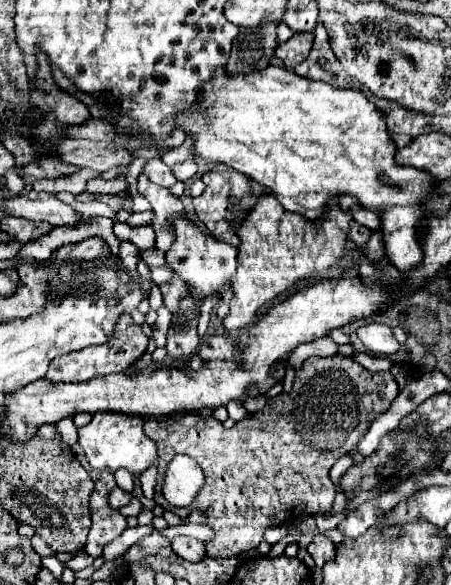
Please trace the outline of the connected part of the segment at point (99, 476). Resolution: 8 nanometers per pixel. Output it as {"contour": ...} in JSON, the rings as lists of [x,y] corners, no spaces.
{"contour":[[[73,445],[73,451],[75,451],[79,463],[85,467],[85,471],[89,471],[89,477],[95,483],[95,491],[93,491],[91,503],[89,503],[93,525],[89,529],[89,539],[87,539],[85,551],[93,557],[99,557],[107,543],[121,537],[121,533],[127,529],[127,523],[125,523],[125,517],[117,509],[109,507],[109,493],[117,485],[113,473],[109,473],[105,469],[97,471],[95,467],[89,467],[89,463],[85,463],[85,453],[81,451],[79,445]]]}

